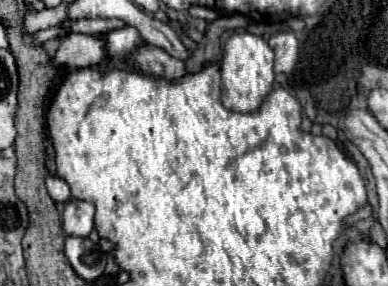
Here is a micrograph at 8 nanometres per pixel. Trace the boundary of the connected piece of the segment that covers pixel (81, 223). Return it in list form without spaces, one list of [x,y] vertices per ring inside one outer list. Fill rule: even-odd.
[[[71,200],[65,204],[63,210],[63,230],[69,236],[83,236],[87,238],[93,230],[93,214],[95,208],[83,200]]]

